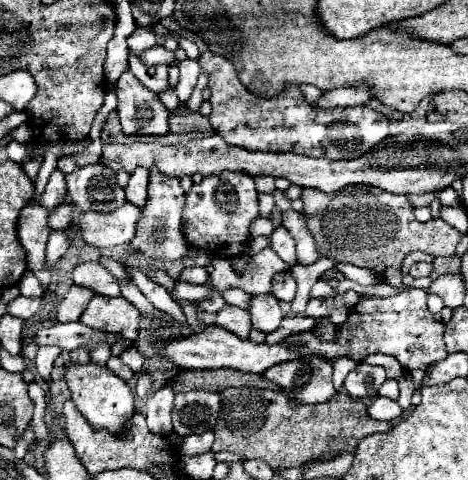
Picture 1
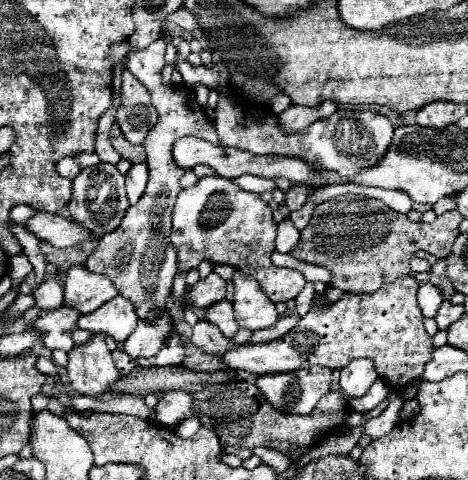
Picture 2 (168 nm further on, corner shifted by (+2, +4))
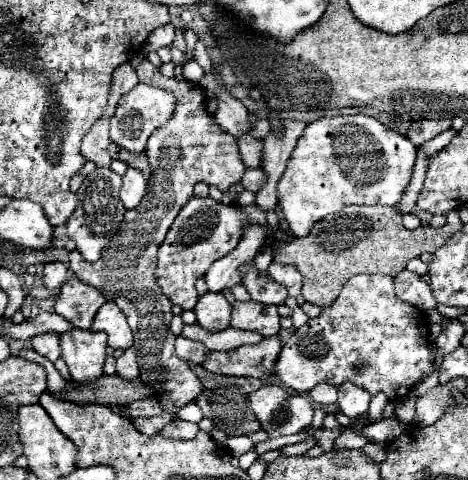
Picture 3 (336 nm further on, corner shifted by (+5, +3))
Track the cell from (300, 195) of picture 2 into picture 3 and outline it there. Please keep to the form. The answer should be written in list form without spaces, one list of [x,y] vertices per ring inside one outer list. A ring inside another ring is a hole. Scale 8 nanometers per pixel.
[[[332,116],[308,124],[278,182],[278,202],[294,236],[306,236],[328,214],[348,204],[396,206],[412,178],[414,144],[386,124],[364,116]]]

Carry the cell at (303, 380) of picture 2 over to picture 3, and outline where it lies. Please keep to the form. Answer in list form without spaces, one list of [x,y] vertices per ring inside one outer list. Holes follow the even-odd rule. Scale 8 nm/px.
[[[266,384],[248,396],[250,408],[256,414],[268,438],[288,436],[312,424],[314,408],[308,396],[292,394],[284,386]]]

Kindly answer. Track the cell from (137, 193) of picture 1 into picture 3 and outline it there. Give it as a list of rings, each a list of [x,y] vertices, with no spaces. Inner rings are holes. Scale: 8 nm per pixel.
[[[128,168],[128,172],[122,176],[122,188],[120,188],[120,200],[124,202],[126,210],[132,210],[140,204],[146,188],[146,178],[140,170]]]

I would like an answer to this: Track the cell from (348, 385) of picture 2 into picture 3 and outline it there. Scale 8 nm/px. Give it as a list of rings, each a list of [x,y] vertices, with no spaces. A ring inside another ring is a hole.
[[[342,384],[338,388],[338,408],[342,414],[346,414],[352,420],[366,418],[368,416],[368,404],[370,404],[370,394],[354,384]]]

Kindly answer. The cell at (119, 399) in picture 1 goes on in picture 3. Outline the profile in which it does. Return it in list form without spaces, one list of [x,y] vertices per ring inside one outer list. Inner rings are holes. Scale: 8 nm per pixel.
[[[72,328],[72,332],[60,334],[60,348],[72,382],[82,384],[102,376],[102,366],[106,358],[104,332]]]

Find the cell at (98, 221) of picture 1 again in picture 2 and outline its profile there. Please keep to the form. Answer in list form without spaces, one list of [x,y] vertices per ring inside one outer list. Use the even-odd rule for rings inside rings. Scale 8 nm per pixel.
[[[39,211],[35,217],[31,217],[27,221],[27,229],[35,233],[41,241],[49,241],[59,249],[73,247],[81,241],[93,239],[91,231],[87,231],[87,227],[83,227],[81,223],[75,223],[73,219],[63,219],[57,213],[45,213],[45,211]]]

